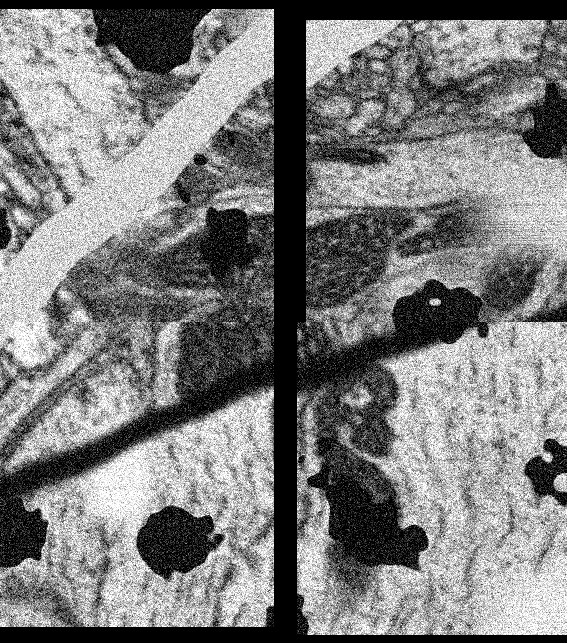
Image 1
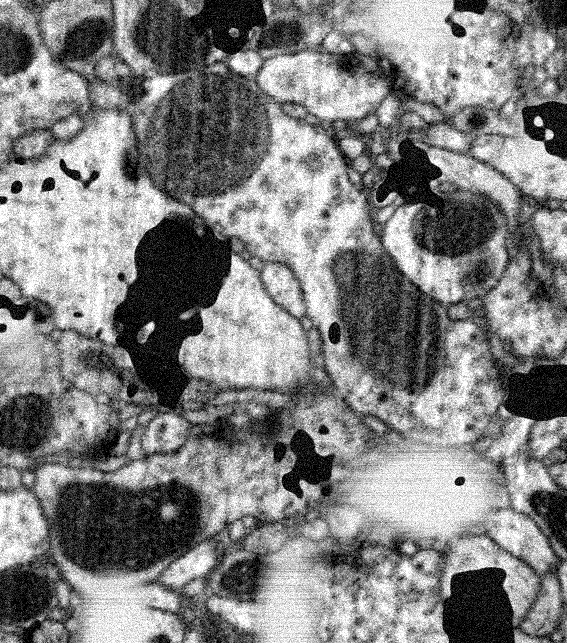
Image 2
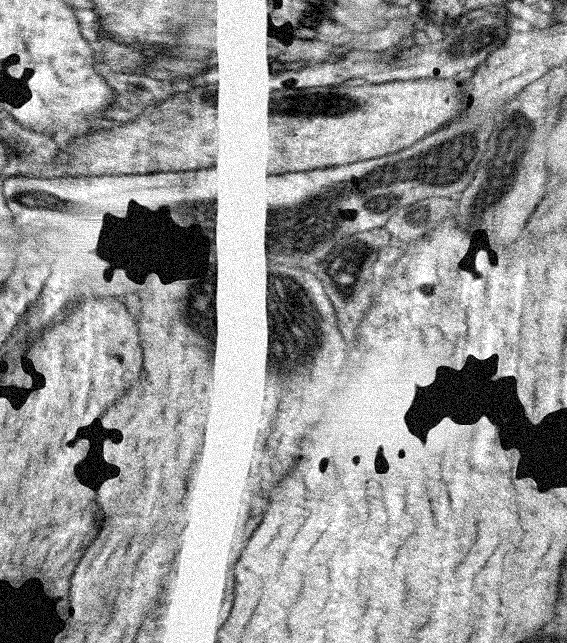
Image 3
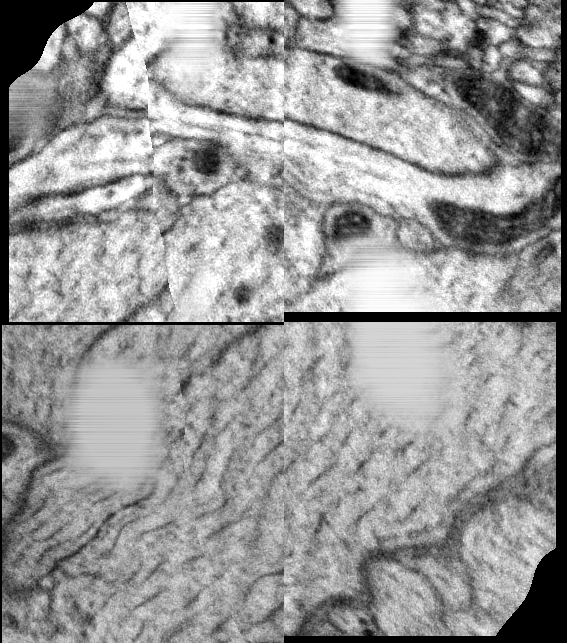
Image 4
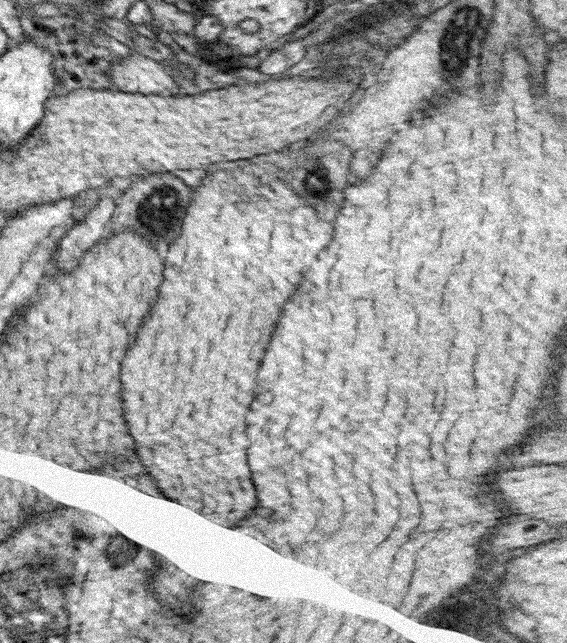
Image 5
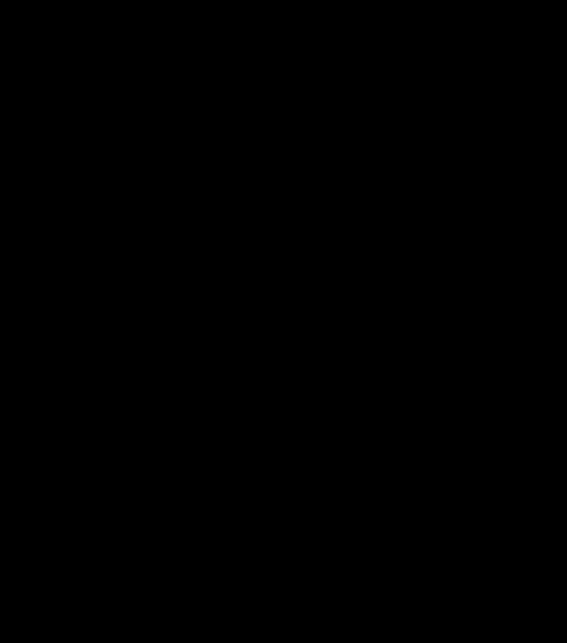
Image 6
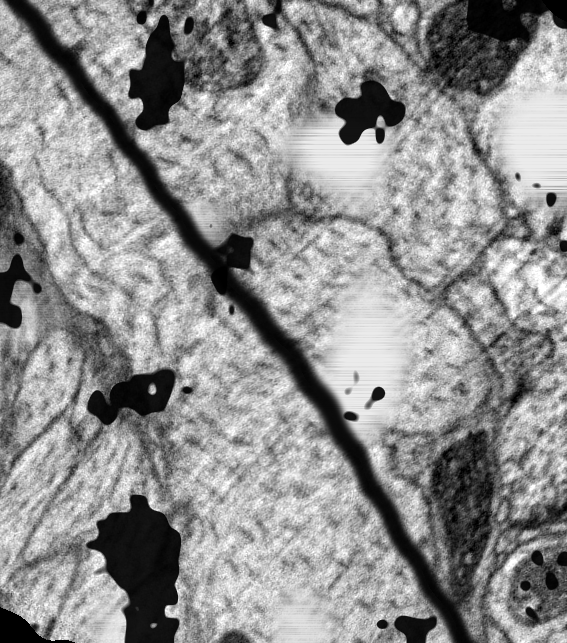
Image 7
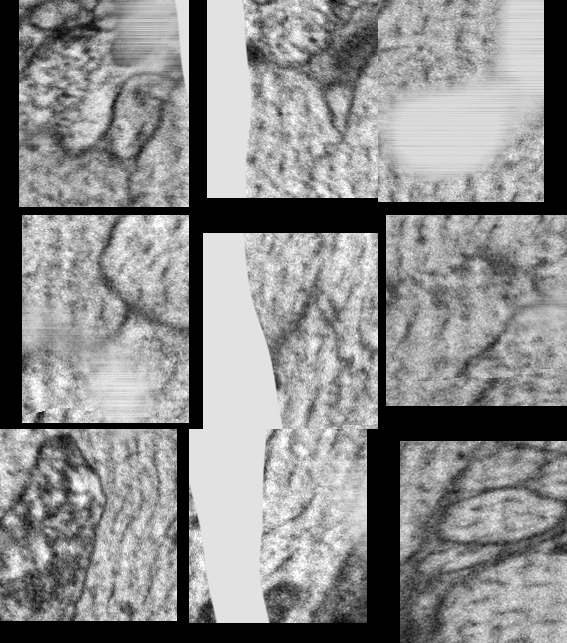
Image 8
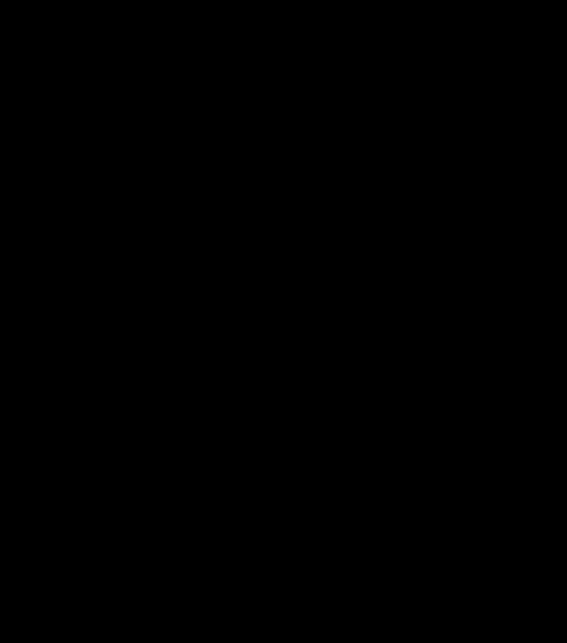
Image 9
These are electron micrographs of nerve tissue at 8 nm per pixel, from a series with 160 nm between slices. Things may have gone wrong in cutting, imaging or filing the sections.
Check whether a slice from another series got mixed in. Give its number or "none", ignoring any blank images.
2

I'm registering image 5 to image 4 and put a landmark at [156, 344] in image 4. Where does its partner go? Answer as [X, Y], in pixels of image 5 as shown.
[170, 387]

